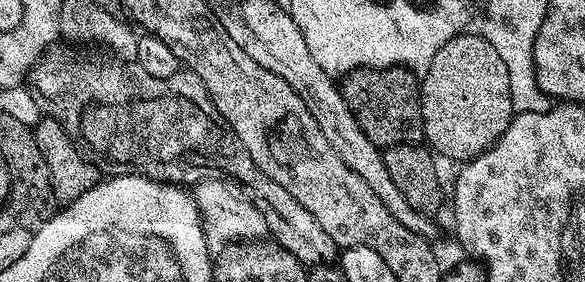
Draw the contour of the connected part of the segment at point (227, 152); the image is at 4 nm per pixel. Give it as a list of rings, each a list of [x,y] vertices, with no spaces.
[[[39,58],[28,75],[29,85],[39,99],[43,94],[50,94],[50,78],[54,78],[54,70],[58,70],[58,78],[62,78],[62,70],[66,70],[66,78],[70,78],[70,98],[62,98],[58,106],[48,108],[49,113],[58,110],[52,117],[62,125],[62,129],[75,143],[81,144],[91,155],[99,154],[104,161],[119,166],[119,171],[135,170],[145,177],[153,178],[155,182],[170,184],[181,183],[182,170],[189,166],[195,166],[198,170],[215,170],[218,173],[215,175],[225,176],[241,187],[248,202],[254,205],[255,212],[262,217],[263,224],[270,229],[269,237],[292,256],[296,256],[298,262],[320,266],[333,263],[339,257],[339,243],[334,242],[332,236],[328,236],[328,232],[320,228],[320,224],[316,224],[316,216],[312,216],[308,208],[296,204],[296,200],[292,200],[292,195],[285,188],[280,188],[276,180],[268,180],[268,176],[264,176],[264,172],[256,168],[244,144],[240,144],[236,132],[232,132],[230,125],[222,119],[218,109],[210,101],[204,84],[196,75],[179,72],[167,78],[157,78],[148,76],[144,68],[118,66],[118,70],[98,70],[98,74],[90,74],[90,78],[78,78],[78,70],[74,70],[70,62],[62,62],[62,58],[50,58],[50,62],[44,62]]]

